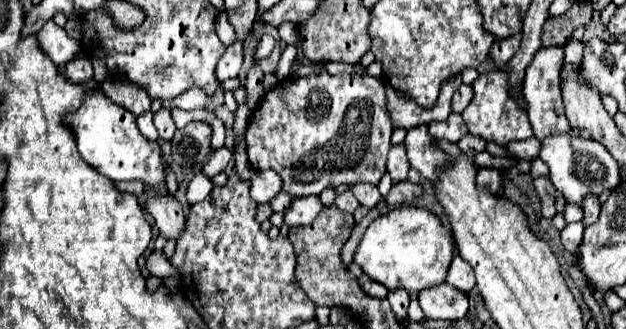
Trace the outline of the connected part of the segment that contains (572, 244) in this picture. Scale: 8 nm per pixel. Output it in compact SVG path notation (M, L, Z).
M569 223L569 225L565 225L565 229L561 231L561 243L563 243L563 247L565 247L569 253L573 253L573 255L577 255L577 249L579 249L579 245L581 245L583 229L585 229L583 223Z

